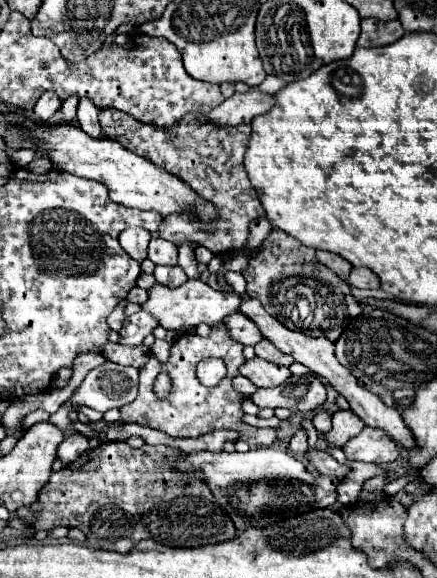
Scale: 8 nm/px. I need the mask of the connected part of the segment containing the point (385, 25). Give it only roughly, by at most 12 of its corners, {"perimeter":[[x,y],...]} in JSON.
{"perimeter":[[361,21],[357,47],[383,47],[399,41],[399,21]]}

